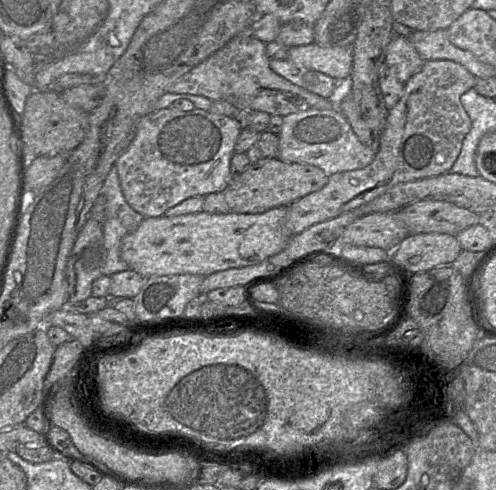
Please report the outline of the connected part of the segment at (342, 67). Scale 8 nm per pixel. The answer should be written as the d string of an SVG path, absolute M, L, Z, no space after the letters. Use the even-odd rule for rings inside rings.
M316 43L290 47L287 60L311 70L322 72L337 82L350 79L353 53L352 47L324 47Z

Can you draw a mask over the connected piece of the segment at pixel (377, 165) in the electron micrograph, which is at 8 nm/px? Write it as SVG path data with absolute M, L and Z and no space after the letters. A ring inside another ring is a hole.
M427 60L425 61L422 69L418 73L410 77L407 80L407 82L404 83L403 95L401 96L399 101L395 104L395 106L388 110L385 126L383 130L380 132L379 148L376 152L376 155L373 161L362 169L343 171L343 172L338 172L338 173L334 173L330 175L327 184L322 189L309 193L303 196L302 198L294 201L292 204L290 204L288 206L288 213L287 213L287 229L290 232L290 235L297 235L300 232L304 231L305 229L307 229L308 227L316 223L335 218L347 211L356 209L357 207L362 206L372 201L376 197L382 195L387 190L391 189L393 186L397 184L447 173L451 169L453 164L455 163L461 151L463 139L465 138L465 136L468 134L468 132L471 129L471 120L460 102L460 97L462 94L464 94L468 90L474 88L476 79L477 78L472 73L470 73L464 66L462 66L461 64L457 62L454 62L451 60Z

